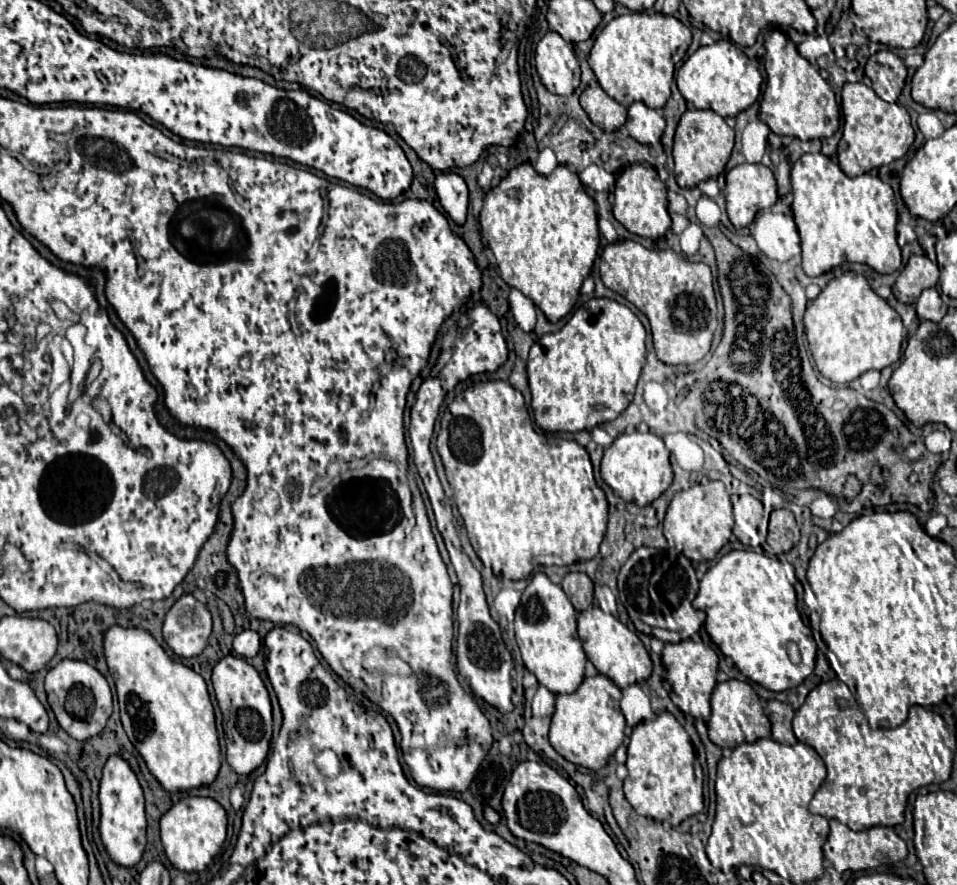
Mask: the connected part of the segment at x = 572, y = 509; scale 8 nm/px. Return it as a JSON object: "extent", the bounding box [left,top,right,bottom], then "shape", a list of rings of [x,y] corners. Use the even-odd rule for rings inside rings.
{"extent":[436,381,608,579],"shape":[[[478,381],[472,383],[470,387],[466,387],[462,393],[458,393],[454,397],[454,401],[446,407],[444,417],[440,419],[440,431],[438,431],[438,439],[436,439],[436,449],[440,453],[440,459],[444,463],[446,469],[446,477],[450,487],[454,489],[454,501],[456,507],[464,519],[464,527],[468,531],[470,543],[474,547],[474,551],[478,553],[478,557],[482,559],[482,555],[488,555],[488,559],[492,561],[494,571],[498,571],[498,575],[502,575],[504,579],[524,579],[532,573],[532,569],[540,563],[540,565],[572,565],[576,561],[586,561],[598,555],[598,547],[604,539],[604,531],[606,531],[606,521],[608,521],[608,501],[604,491],[596,485],[594,481],[594,473],[592,473],[592,463],[590,457],[586,453],[586,449],[582,445],[578,445],[576,441],[570,439],[560,439],[560,437],[550,437],[544,433],[538,433],[532,427],[528,409],[524,405],[524,397],[518,389],[514,389],[508,381]]]}

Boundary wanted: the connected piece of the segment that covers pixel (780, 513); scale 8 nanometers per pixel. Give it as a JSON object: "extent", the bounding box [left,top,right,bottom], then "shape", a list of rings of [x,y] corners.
{"extent":[766,509,800,555],"shape":[[[778,509],[770,513],[768,535],[766,543],[771,548],[773,555],[780,555],[790,551],[800,539],[800,529],[796,525],[796,519],[792,511]]]}

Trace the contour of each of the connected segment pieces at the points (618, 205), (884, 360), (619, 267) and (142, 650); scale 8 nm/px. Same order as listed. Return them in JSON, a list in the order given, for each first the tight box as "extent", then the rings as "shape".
[{"extent":[612,163,672,239],"shape":[[[634,163],[634,165],[630,165],[618,173],[616,185],[614,185],[612,213],[614,213],[616,221],[620,221],[630,233],[640,235],[640,237],[650,237],[650,239],[664,237],[672,225],[666,205],[668,205],[666,185],[660,181],[656,169]]]},{"extent":[804,271,906,385],"shape":[[[850,271],[828,281],[822,293],[808,301],[804,327],[818,371],[840,385],[858,379],[870,369],[880,371],[894,365],[902,355],[902,341],[906,337],[900,315],[872,291],[864,275]]]},{"extent":[600,239,718,365],"shape":[[[626,239],[604,247],[600,277],[608,289],[624,295],[650,319],[658,359],[668,365],[692,365],[710,351],[718,321],[712,273],[706,263],[692,263],[672,249],[650,251]]]},{"extent":[104,625,220,793],"shape":[[[112,625],[104,635],[104,655],[116,685],[124,731],[146,761],[148,771],[168,793],[182,793],[198,789],[202,785],[210,785],[220,771],[220,745],[214,723],[214,709],[204,679],[190,667],[172,661],[156,643],[156,639],[144,629],[122,629],[118,625]]]}]

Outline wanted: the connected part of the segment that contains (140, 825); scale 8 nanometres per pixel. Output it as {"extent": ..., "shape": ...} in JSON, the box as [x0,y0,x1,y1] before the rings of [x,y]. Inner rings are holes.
{"extent":[100,757,146,867],"shape":[[[110,757],[104,765],[102,771],[102,781],[100,781],[100,839],[102,845],[106,847],[110,859],[120,865],[120,867],[134,867],[146,847],[146,815],[144,815],[144,795],[142,787],[130,769],[130,765],[120,759],[120,757]]]}

